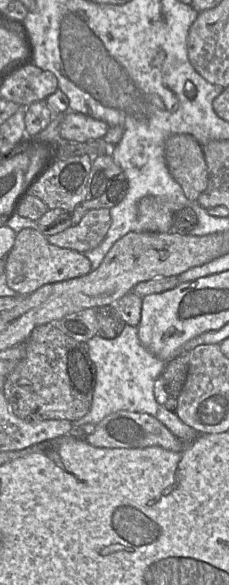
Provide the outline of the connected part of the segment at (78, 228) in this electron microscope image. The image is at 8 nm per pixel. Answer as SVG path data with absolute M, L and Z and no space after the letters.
M108 208L89 209L78 224L47 236L47 241L61 248L84 253L101 244L110 225L111 215Z

